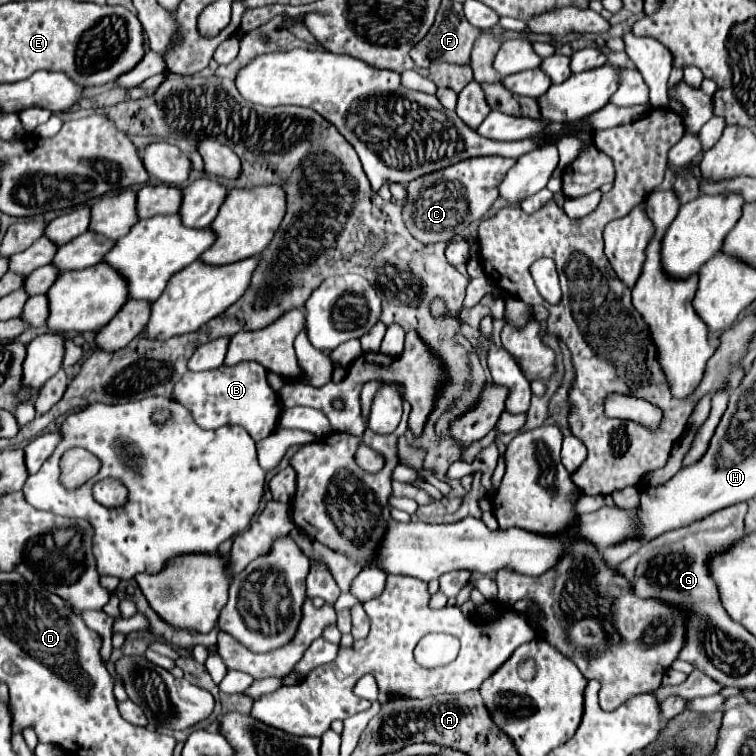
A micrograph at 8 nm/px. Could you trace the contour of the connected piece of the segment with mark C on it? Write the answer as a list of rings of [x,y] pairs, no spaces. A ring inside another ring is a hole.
[[[481,156],[475,160],[463,160],[443,172],[421,176],[407,186],[407,202],[403,206],[403,220],[409,232],[421,242],[449,242],[475,220],[483,218],[491,204],[499,198],[499,184],[515,164],[513,158]]]

